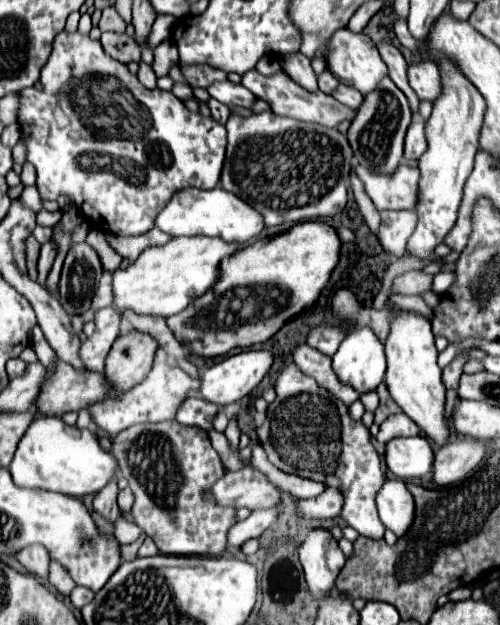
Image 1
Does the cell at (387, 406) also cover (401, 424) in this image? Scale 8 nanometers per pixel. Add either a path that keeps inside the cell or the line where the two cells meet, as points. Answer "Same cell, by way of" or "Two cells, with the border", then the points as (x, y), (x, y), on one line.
Two cells, with the border (380, 426), (390, 415), (401, 412)

